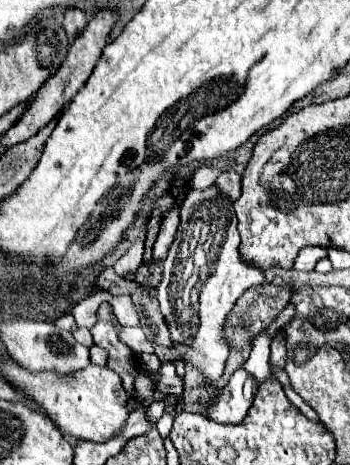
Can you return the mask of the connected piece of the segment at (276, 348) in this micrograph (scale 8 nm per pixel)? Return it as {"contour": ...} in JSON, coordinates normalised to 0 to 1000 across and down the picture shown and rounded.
{"contour":[[[797,710],[786,731],[774,735],[774,783],[809,783],[814,778],[814,735],[809,735],[809,714]]]}

